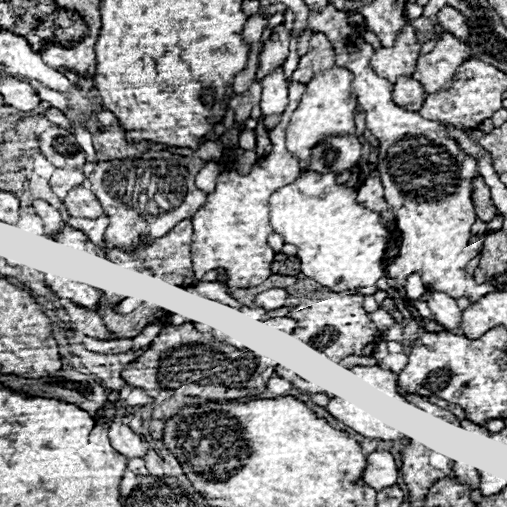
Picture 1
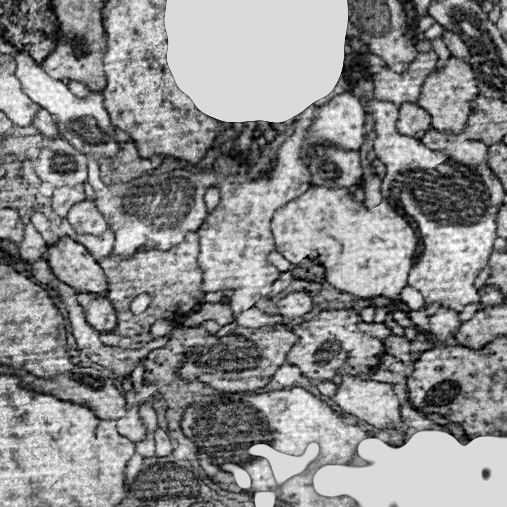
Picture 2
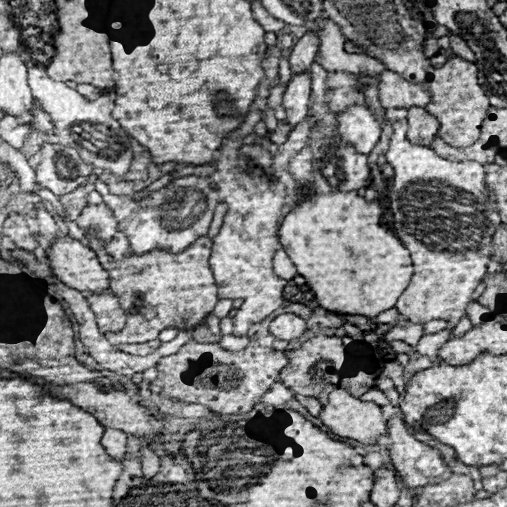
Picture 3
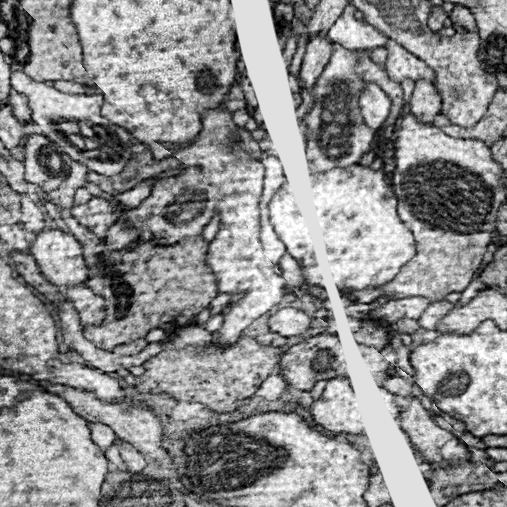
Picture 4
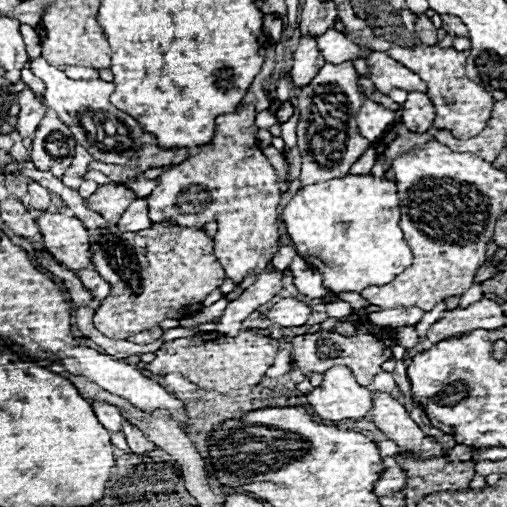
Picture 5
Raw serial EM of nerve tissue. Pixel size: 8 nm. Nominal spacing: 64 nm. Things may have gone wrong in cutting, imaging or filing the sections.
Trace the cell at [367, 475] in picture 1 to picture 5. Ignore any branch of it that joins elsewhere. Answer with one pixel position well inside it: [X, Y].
[394, 480]

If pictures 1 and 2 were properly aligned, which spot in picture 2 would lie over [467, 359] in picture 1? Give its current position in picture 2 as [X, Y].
[469, 374]

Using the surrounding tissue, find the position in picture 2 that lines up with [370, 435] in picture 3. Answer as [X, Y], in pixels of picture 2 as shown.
[378, 413]

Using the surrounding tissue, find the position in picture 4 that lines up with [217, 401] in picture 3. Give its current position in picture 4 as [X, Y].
[206, 399]

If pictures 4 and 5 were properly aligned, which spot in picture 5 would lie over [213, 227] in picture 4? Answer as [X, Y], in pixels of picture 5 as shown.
[215, 217]

